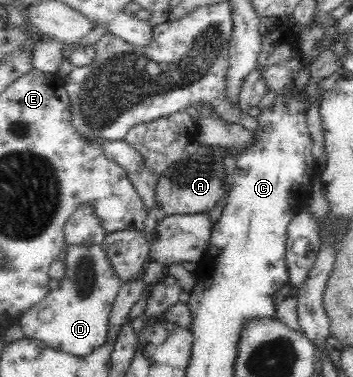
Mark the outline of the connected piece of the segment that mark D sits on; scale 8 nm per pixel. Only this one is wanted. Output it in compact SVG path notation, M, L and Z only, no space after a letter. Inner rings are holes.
M97 243L91 245L73 244L67 246L66 249L64 275L59 281L59 286L50 290L48 295L34 307L28 309L27 312L23 312L16 324L19 324L19 327L23 329L27 338L40 340L48 347L83 358L105 344L110 312L122 282L115 274L114 268L107 259L101 245Z

